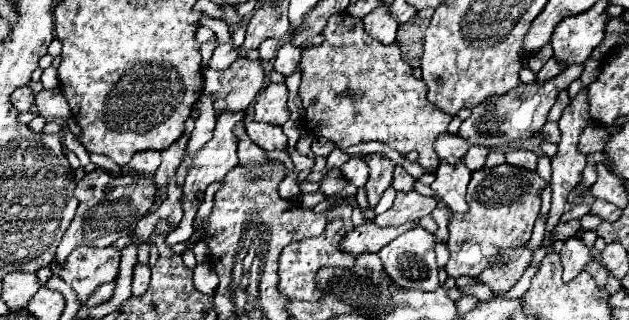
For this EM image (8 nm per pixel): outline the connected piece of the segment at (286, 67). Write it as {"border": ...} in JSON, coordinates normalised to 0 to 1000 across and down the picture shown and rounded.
{"border":[[[459,125],[447,138],[447,150],[440,156],[440,181],[437,181],[437,219],[447,225],[450,238],[466,231],[466,219],[472,213],[479,188],[479,150],[466,144]]]}

